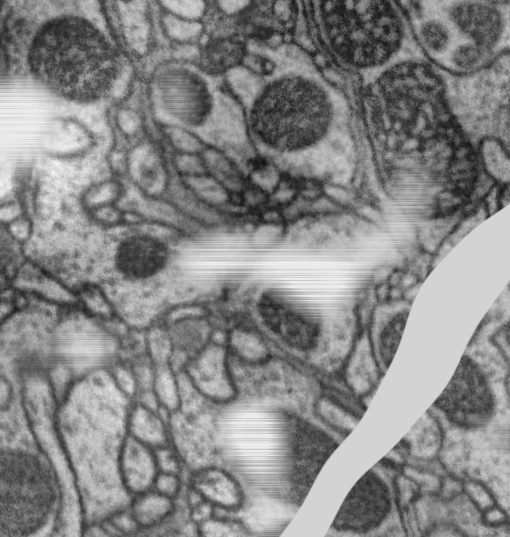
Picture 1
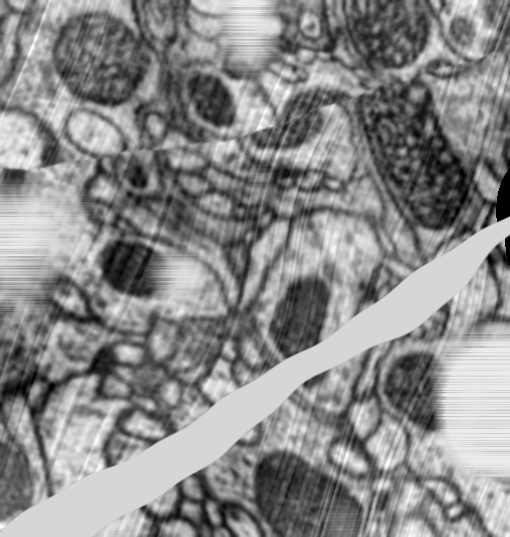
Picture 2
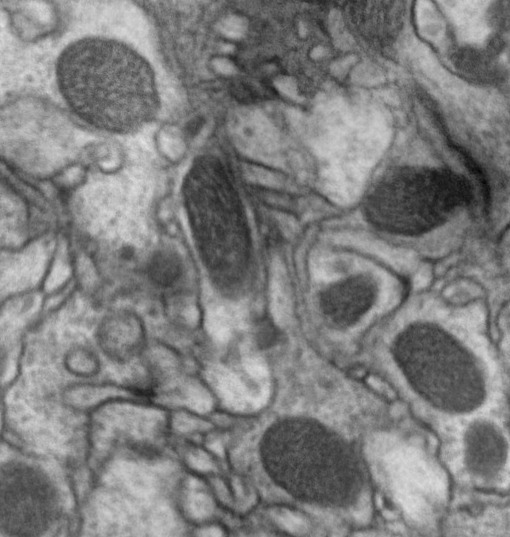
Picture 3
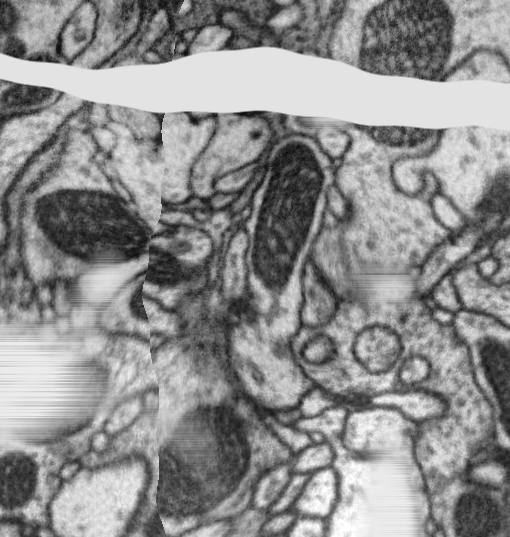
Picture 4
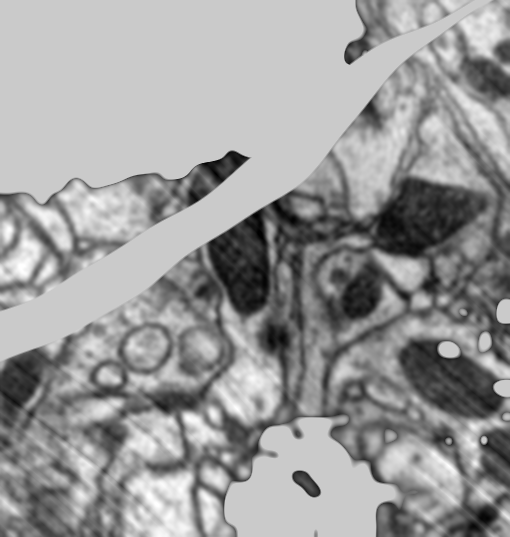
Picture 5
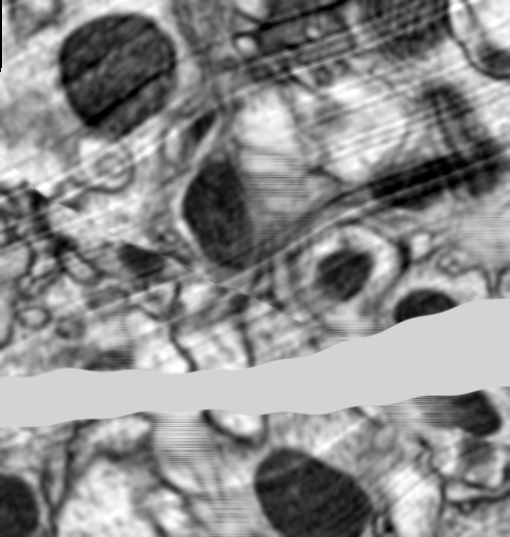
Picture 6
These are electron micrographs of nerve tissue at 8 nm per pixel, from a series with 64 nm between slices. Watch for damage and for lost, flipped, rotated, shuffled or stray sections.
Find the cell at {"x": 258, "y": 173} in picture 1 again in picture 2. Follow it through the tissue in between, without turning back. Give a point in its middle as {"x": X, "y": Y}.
{"x": 264, "y": 177}

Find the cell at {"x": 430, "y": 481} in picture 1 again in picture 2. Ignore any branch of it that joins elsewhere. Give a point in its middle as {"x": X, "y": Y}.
{"x": 380, "y": 485}

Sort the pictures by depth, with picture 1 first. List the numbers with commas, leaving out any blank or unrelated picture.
1, 2, 6, 3, 4, 5

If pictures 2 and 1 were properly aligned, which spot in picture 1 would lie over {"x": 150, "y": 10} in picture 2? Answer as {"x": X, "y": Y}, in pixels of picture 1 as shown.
{"x": 133, "y": 17}

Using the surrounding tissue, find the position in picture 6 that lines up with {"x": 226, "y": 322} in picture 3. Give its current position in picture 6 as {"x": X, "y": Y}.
{"x": 199, "y": 292}

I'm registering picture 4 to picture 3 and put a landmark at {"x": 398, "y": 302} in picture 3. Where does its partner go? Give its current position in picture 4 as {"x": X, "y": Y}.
{"x": 108, "y": 328}

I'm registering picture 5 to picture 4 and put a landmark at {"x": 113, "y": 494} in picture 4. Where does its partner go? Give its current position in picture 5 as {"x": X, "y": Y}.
{"x": 403, "y": 467}

